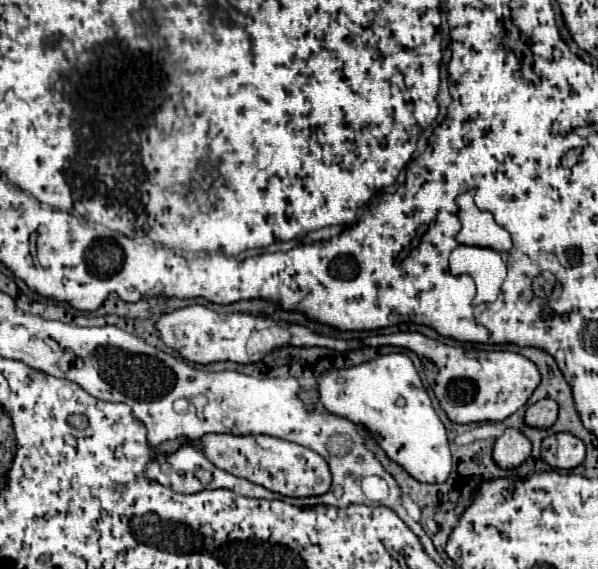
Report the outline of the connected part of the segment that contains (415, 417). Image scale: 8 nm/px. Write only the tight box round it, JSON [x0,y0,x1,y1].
[318,354,452,482]

